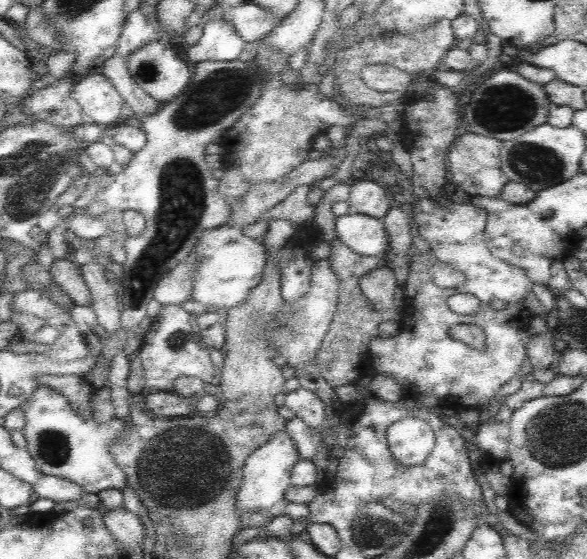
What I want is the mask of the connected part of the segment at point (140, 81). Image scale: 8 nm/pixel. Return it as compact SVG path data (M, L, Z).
M163 40L130 53L127 69L135 83L161 103L177 97L177 93L181 93L191 79L185 61L173 51L163 49Z

